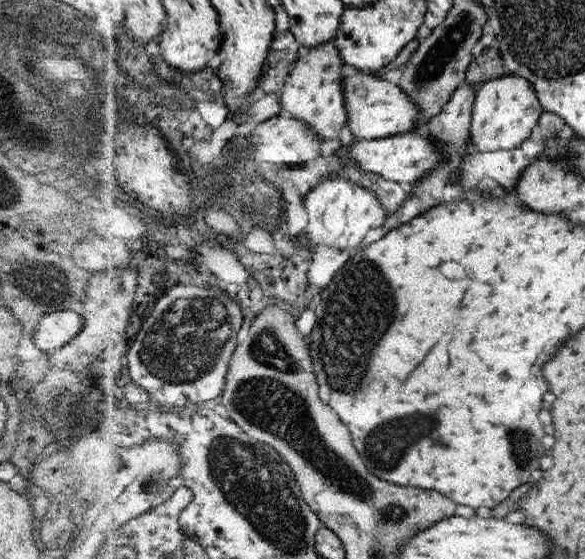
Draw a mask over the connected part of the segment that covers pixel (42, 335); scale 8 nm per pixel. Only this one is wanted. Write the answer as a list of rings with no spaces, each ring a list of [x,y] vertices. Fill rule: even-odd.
[[[78,308],[51,311],[39,319],[33,342],[41,350],[49,350],[49,348],[59,350],[65,343],[69,343],[73,337],[77,336],[77,332],[82,328],[83,318]]]

